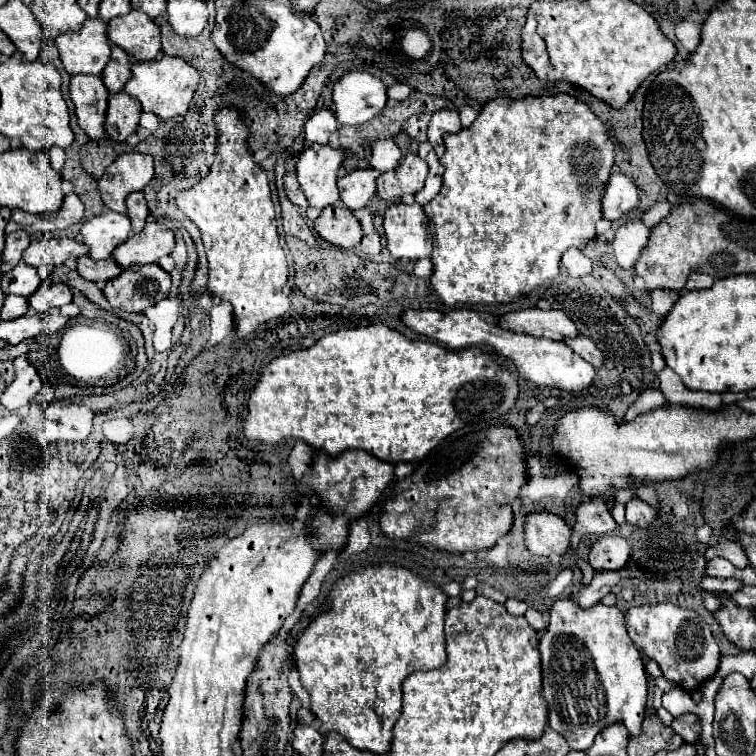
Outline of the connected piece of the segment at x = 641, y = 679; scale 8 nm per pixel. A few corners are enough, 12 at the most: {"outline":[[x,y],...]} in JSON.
{"outline":[[569,597],[539,641],[549,727],[571,749],[649,693],[625,615]]}

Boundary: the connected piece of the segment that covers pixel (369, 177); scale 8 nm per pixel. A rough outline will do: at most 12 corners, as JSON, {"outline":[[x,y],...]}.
{"outline":[[355,169],[337,181],[347,209],[375,195],[377,169]]}

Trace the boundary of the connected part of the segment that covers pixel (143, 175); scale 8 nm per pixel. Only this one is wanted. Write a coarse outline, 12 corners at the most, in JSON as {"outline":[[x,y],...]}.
{"outline":[[119,155],[99,179],[103,203],[125,199],[153,179],[153,157]]}

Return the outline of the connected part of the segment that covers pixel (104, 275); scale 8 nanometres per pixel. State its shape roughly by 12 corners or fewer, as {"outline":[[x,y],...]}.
{"outline":[[113,257],[77,259],[77,273],[93,283],[115,279],[121,267]]}

